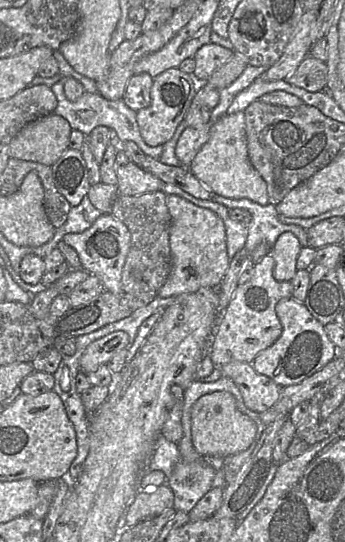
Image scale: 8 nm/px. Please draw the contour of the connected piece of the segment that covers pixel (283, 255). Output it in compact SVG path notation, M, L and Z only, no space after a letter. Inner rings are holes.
M291 232L279 235L268 255L272 256L275 265L273 278L276 281L291 281L295 276L296 262L302 246L298 238Z

